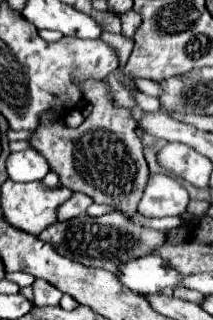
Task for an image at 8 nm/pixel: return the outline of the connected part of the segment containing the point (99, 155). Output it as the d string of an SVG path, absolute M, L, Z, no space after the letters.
M86 81L80 88L85 100L94 106L84 125L70 129L48 115L36 129L30 145L44 153L50 169L60 175L60 183L64 187L90 195L94 203L116 205L124 211L124 215L132 217L148 181L148 165L144 161L142 143L136 135L136 123L132 121L128 109L116 107L112 99L106 97L108 87L102 81Z

